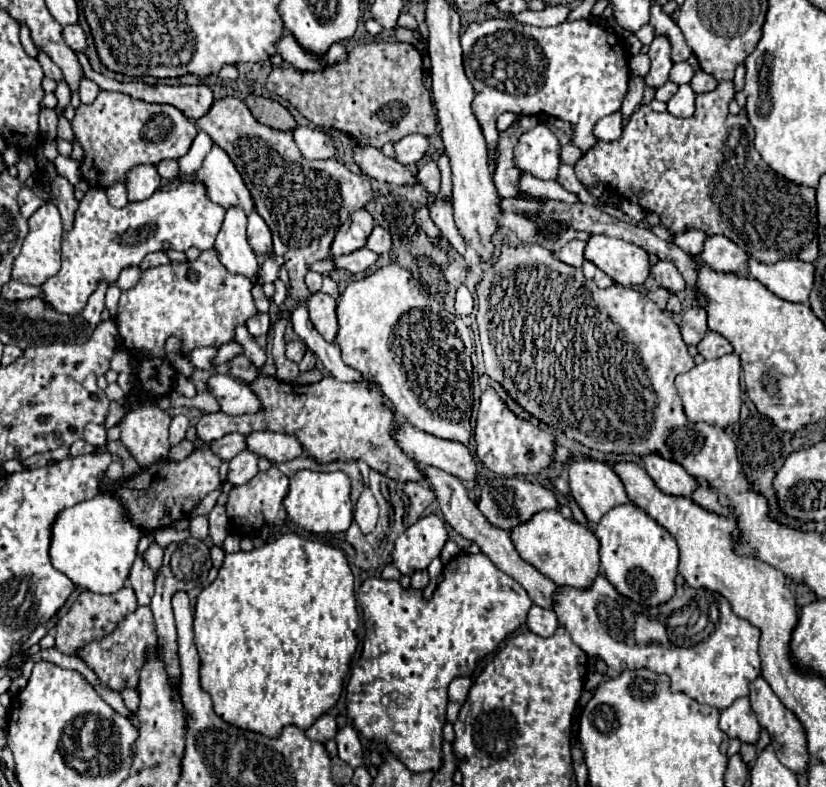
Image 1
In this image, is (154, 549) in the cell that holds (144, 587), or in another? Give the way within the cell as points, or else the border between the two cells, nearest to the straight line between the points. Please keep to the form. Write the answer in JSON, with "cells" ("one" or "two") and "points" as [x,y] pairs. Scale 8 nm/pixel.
{"cells":"two","points":[[141,554],[143,560],[145,560],[145,562],[151,567],[151,570],[154,570],[155,573]]}

